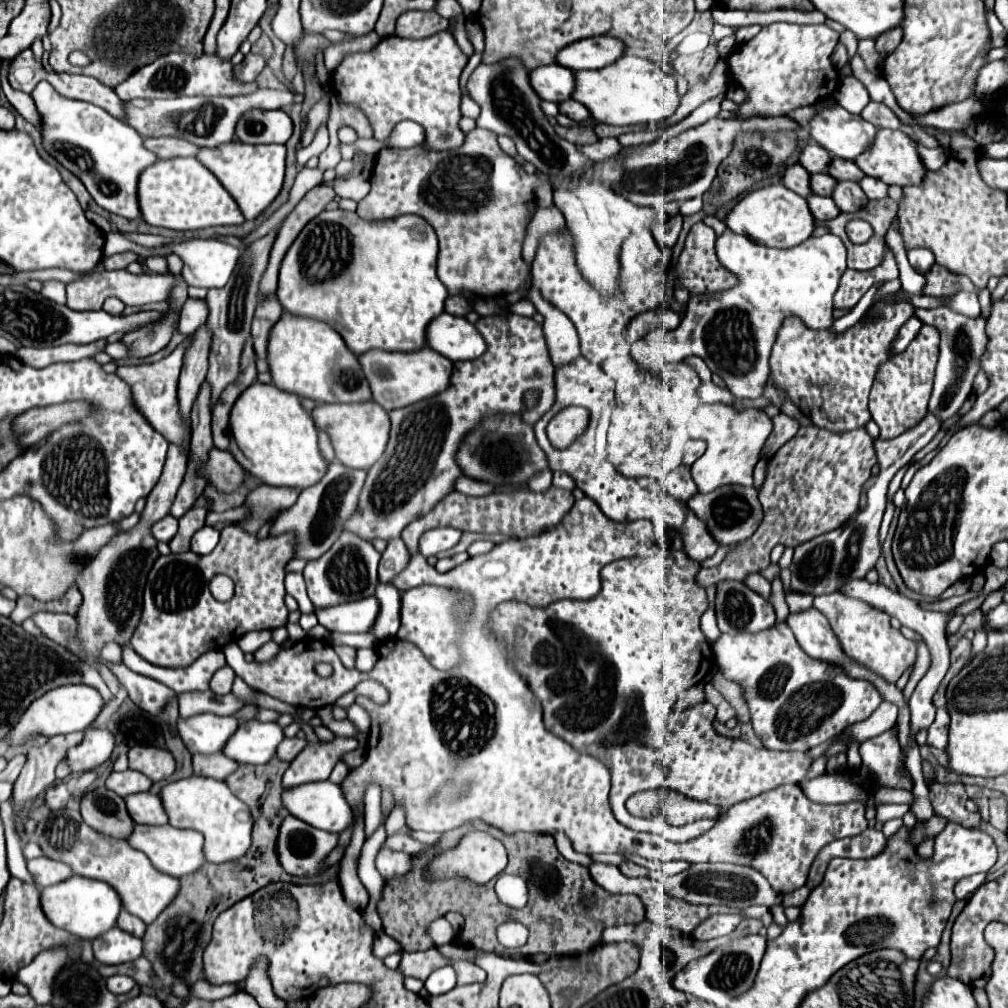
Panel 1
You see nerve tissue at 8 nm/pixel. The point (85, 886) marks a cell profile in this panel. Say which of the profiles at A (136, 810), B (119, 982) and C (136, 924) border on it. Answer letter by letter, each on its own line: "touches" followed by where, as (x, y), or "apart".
A: apart
B: apart
C: touches (118, 917)

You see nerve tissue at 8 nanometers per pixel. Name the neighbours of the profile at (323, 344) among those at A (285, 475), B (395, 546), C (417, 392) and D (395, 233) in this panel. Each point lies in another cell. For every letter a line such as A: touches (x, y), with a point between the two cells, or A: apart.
A: touches (284, 390)
B: apart
C: touches (365, 377)
D: touches (326, 324)

